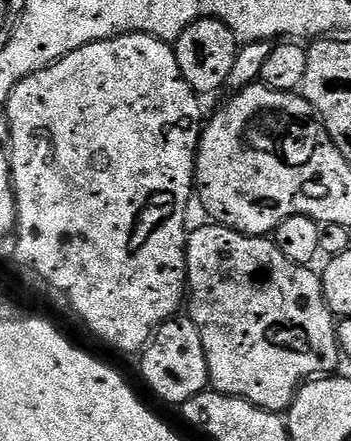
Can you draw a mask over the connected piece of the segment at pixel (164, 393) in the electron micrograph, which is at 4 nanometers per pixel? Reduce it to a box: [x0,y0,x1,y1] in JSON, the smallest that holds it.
[140,315,209,407]

